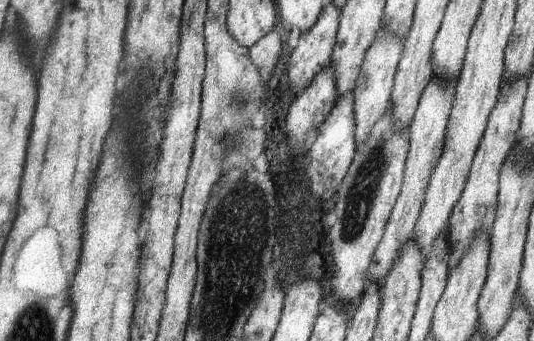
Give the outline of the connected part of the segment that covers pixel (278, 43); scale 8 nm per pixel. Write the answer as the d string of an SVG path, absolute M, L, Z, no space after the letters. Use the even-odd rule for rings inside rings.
M272 30L262 39L259 39L258 43L249 49L249 52L251 53L251 60L263 75L263 80L267 84L273 82L272 71L274 71L278 59L282 57L282 39L280 39L280 35Z

